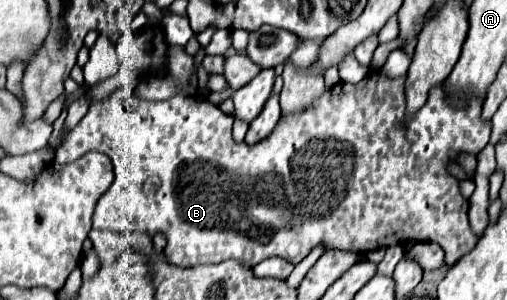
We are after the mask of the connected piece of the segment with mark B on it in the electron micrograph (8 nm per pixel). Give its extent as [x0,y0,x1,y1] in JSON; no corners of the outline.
[55,25,490,267]

